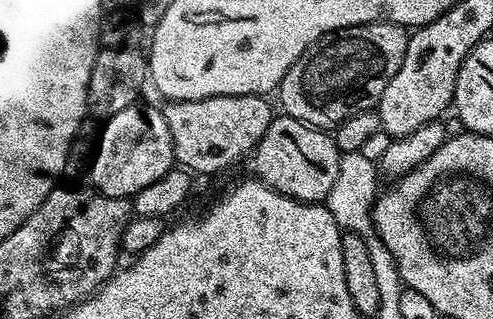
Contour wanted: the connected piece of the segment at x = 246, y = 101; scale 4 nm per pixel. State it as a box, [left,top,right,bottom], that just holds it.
[162,94,276,176]

